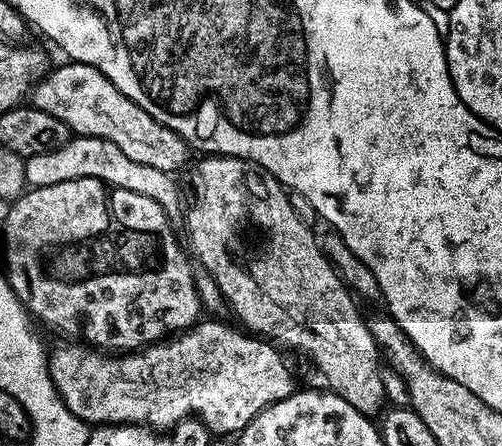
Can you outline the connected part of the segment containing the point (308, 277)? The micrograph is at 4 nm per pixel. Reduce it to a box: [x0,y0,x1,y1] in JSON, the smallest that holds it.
[185,155,385,418]

